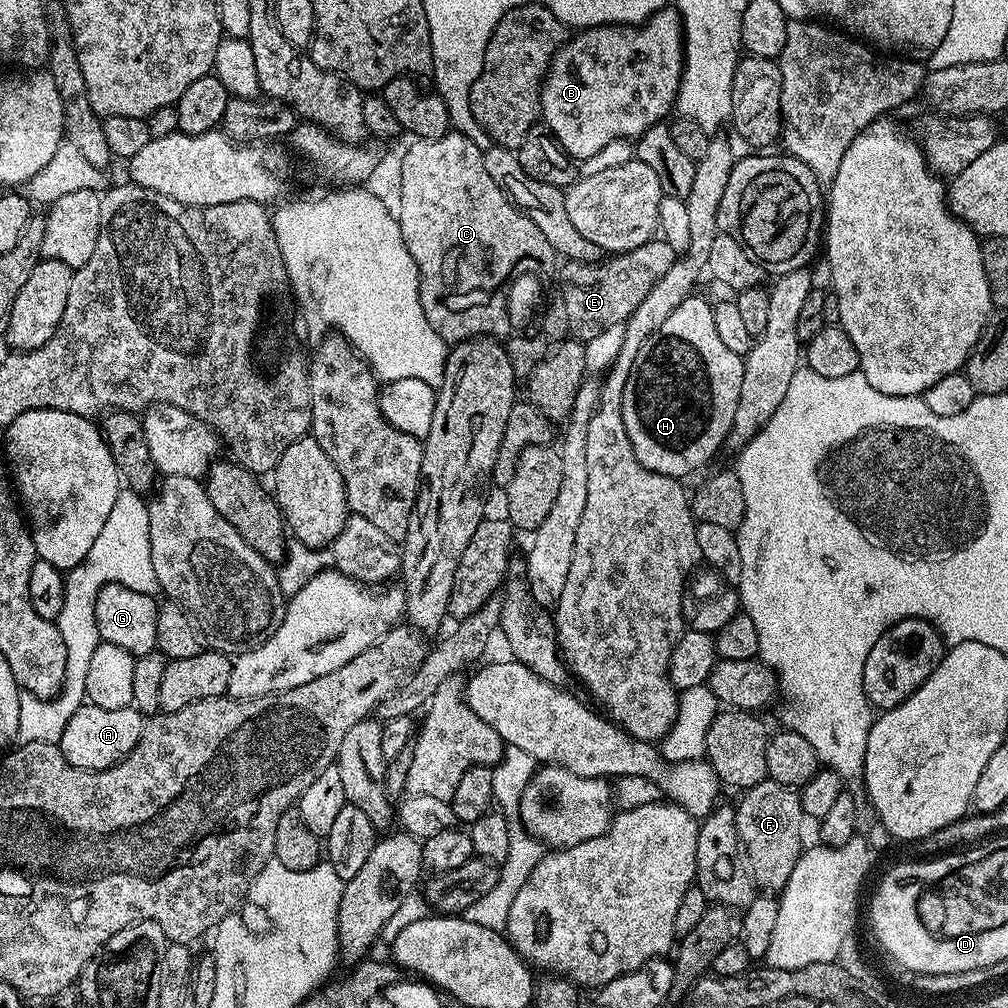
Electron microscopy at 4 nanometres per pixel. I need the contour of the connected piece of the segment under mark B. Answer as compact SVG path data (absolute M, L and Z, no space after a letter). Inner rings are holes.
M669 6L654 13L649 20L639 26L621 26L619 24L607 24L597 28L585 28L577 31L576 36L569 39L556 53L552 55L552 65L548 68L548 75L544 78L544 85L540 91L540 114L547 131L556 138L557 144L572 157L573 161L579 162L590 158L590 154L598 154L602 146L615 140L635 141L643 132L650 130L650 126L661 123L668 111L676 108L676 95L680 89L680 76L684 72L684 23L680 20L680 13L675 7Z

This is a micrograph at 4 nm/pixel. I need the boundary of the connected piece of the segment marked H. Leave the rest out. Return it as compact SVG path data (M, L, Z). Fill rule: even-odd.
M699 294L687 296L678 306L678 310L674 310L674 314L670 314L670 318L666 318L666 322L662 322L662 326L658 330L654 330L654 334L650 334L650 338L646 338L646 342L642 342L642 350L638 350L638 358L634 358L630 378L626 378L626 390L622 394L622 422L626 422L626 434L630 434L630 446L634 446L634 458L638 458L638 462L642 462L642 466L646 466L646 470L654 470L658 474L667 476L685 478L684 476L690 475L691 472L698 471L720 447L722 449L725 447L728 432L734 422L734 410L738 410L738 394L742 394L743 373L744 357L734 354L734 350L729 350L722 343L722 337L714 327L712 304L704 301Z

